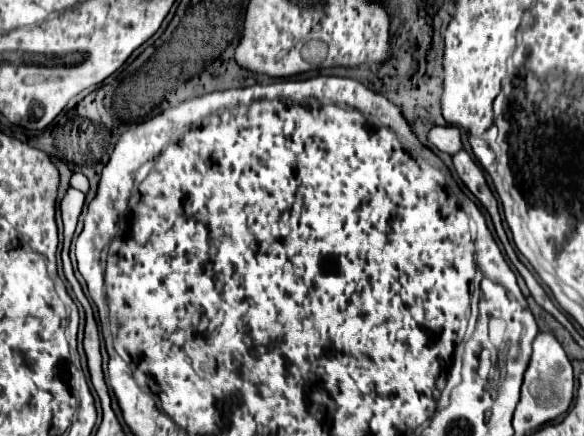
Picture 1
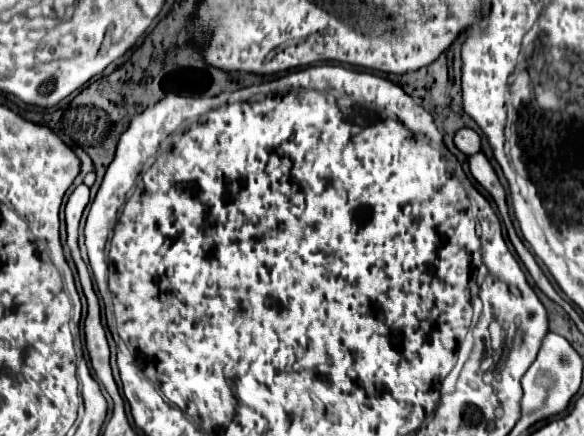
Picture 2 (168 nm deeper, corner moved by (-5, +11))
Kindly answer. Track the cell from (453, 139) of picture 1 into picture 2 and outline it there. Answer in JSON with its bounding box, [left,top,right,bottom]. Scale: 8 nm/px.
[454,128,482,156]

